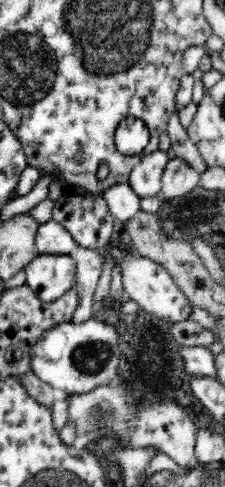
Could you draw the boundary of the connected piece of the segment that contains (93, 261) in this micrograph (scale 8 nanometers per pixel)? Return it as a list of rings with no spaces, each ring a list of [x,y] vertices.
[[[77,248],[75,288],[77,289],[78,306],[76,306],[71,322],[81,323],[92,318],[94,294],[100,282],[100,266],[103,261],[101,251]]]

